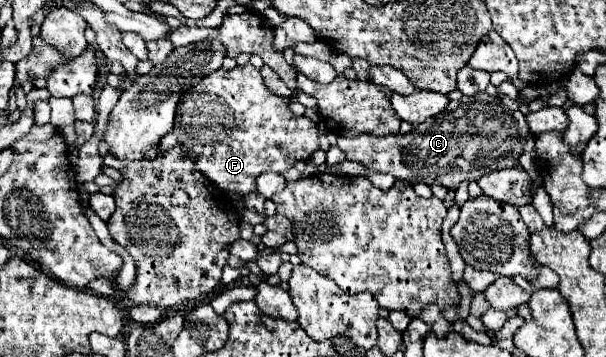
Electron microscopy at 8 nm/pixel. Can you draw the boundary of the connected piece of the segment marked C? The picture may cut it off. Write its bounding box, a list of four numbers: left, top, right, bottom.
[338,93,528,187]

